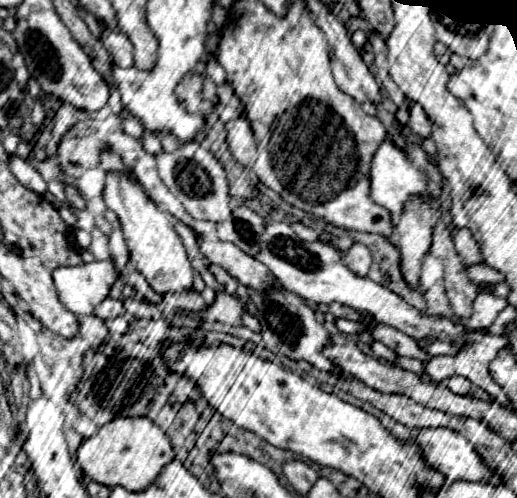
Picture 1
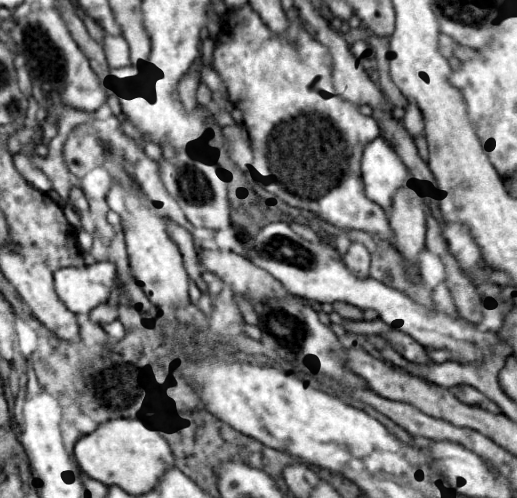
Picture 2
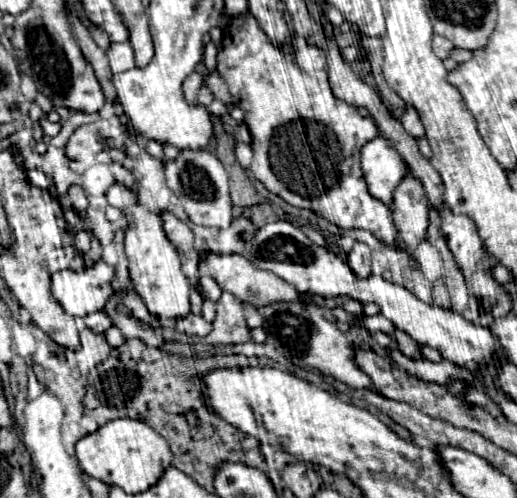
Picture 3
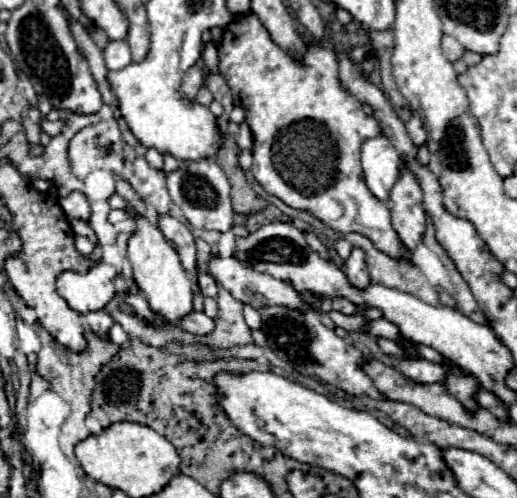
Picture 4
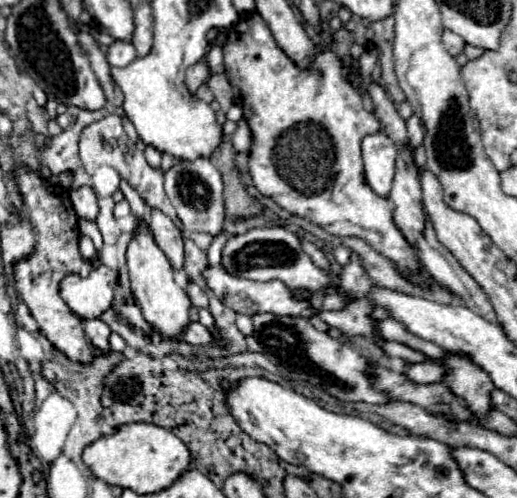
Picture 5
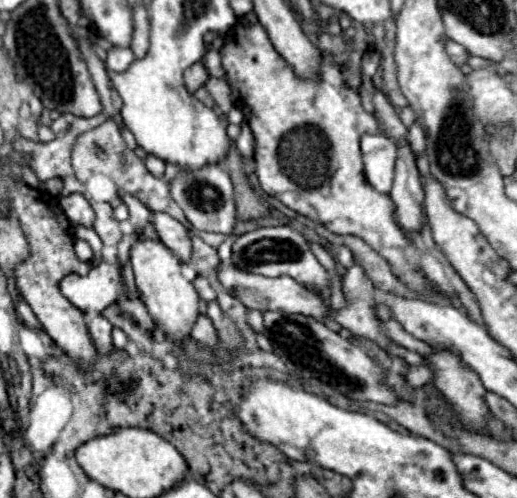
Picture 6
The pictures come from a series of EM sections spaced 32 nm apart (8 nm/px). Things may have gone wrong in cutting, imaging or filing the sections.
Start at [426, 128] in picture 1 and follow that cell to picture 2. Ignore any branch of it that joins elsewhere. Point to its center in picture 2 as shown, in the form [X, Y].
[413, 121]

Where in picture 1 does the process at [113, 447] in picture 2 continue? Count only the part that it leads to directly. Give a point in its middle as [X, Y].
[131, 452]

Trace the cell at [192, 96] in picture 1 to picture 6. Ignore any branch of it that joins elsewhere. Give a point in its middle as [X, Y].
[196, 76]

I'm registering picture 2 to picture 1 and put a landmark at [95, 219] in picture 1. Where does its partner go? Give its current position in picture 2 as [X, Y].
[97, 219]

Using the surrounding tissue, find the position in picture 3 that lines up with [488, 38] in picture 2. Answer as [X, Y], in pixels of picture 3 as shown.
[480, 38]

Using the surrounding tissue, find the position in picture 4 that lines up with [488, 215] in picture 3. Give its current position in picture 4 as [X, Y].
[485, 222]

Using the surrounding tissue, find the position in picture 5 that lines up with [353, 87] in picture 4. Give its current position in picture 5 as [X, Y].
[353, 83]

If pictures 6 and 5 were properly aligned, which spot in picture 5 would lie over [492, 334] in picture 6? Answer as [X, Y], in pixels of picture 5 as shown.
[506, 334]

